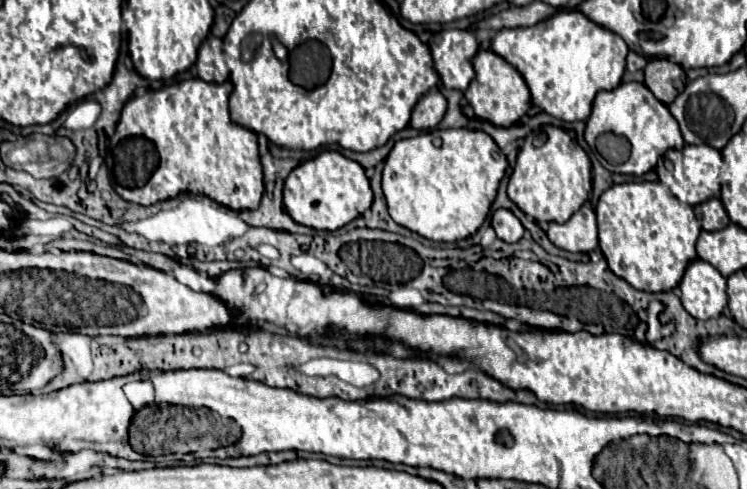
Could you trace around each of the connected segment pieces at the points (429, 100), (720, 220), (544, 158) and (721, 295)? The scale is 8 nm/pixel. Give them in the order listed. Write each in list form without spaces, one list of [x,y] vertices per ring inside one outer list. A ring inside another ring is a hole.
[[[433,88],[417,102],[409,124],[415,130],[431,130],[441,122],[441,118],[445,116],[445,110],[447,110],[447,100],[437,88]]]
[[[711,198],[711,200],[705,200],[703,204],[695,206],[695,216],[697,216],[701,228],[707,230],[707,232],[721,230],[731,222],[729,214],[725,212],[719,198]]]
[[[543,126],[541,132],[547,136],[541,148],[533,148],[535,134],[525,138],[519,150],[515,170],[509,178],[507,196],[521,212],[529,214],[537,222],[567,222],[591,192],[591,160],[585,150],[561,128]]]
[[[705,260],[689,264],[679,288],[685,310],[697,320],[717,318],[727,308],[727,280]]]

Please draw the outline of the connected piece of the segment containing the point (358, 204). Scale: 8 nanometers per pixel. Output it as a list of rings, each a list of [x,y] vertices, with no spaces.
[[[333,150],[321,152],[317,158],[307,160],[295,170],[291,170],[283,188],[283,204],[287,214],[297,224],[315,230],[337,230],[345,226],[347,222],[369,210],[371,202],[373,192],[369,186],[369,178],[365,176],[365,170],[357,162]]]

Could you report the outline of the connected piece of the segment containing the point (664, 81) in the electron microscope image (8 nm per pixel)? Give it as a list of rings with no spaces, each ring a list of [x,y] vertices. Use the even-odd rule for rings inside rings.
[[[651,58],[645,66],[645,86],[655,94],[655,98],[663,104],[673,102],[681,90],[685,90],[687,76],[685,70],[667,60],[667,58]]]

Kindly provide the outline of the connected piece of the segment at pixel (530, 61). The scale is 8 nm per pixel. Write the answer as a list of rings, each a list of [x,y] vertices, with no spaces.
[[[559,12],[535,28],[501,28],[491,50],[523,76],[533,106],[565,122],[587,120],[595,94],[621,84],[629,52],[623,38],[593,24],[581,12]]]

